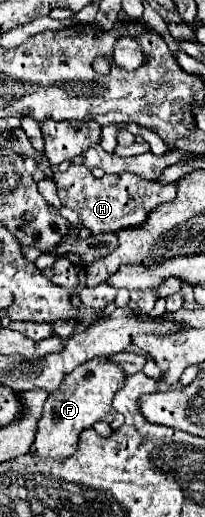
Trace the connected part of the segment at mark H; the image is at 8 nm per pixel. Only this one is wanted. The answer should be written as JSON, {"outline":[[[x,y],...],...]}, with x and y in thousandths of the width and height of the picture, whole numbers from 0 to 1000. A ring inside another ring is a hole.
{"outline":[[[341,319],[332,331],[273,331],[263,350],[283,358],[283,381],[312,400],[361,404],[390,416],[400,435],[449,451],[556,451],[595,439],[644,439],[644,435],[693,435],[722,412],[849,385],[859,381],[859,358],[780,358],[761,350],[693,346],[644,335],[595,335],[595,338],[507,338],[498,346],[459,346],[459,338],[410,323],[410,319]]]}

